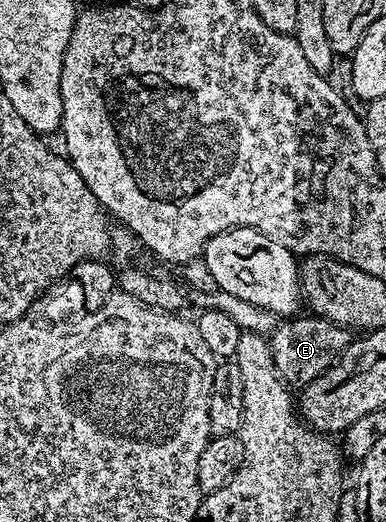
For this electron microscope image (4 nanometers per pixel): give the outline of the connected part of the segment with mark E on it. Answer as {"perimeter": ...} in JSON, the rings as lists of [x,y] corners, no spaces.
{"perimeter":[[[300,314],[277,323],[276,328],[267,337],[277,375],[285,382],[300,380],[301,385],[309,384],[327,368],[337,363],[340,355],[348,349],[354,339],[349,329],[341,328],[339,324],[330,322],[325,316],[304,315]]]}

